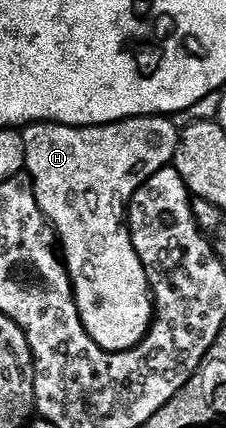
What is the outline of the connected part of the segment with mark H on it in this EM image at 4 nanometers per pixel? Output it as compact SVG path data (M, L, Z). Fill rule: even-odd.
M167 115L159 116L131 116L128 120L116 120L112 124L94 124L91 126L77 126L75 124L29 124L23 129L24 145L26 146L26 162L24 163L26 174L32 179L32 189L36 195L38 206L44 217L52 225L55 235L58 237L59 247L62 249L62 259L68 269L68 277L72 280L72 293L78 306L80 321L90 338L104 352L131 352L144 341L148 335L154 319L154 297L152 285L148 283L148 272L142 266L142 262L136 253L136 242L133 233L128 227L126 219L128 215L128 203L132 195L158 170L169 167L176 159L176 147L180 141L180 132L171 124Z

